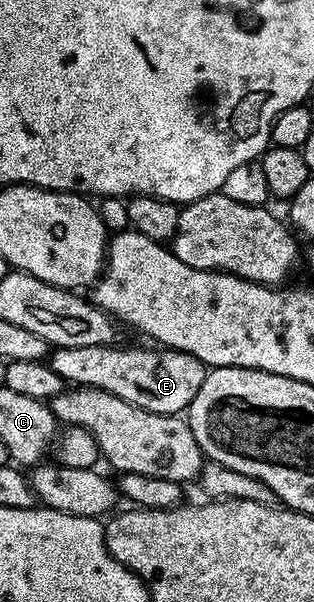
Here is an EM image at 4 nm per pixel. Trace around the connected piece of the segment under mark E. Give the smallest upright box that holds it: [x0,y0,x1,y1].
[47,344,207,414]

